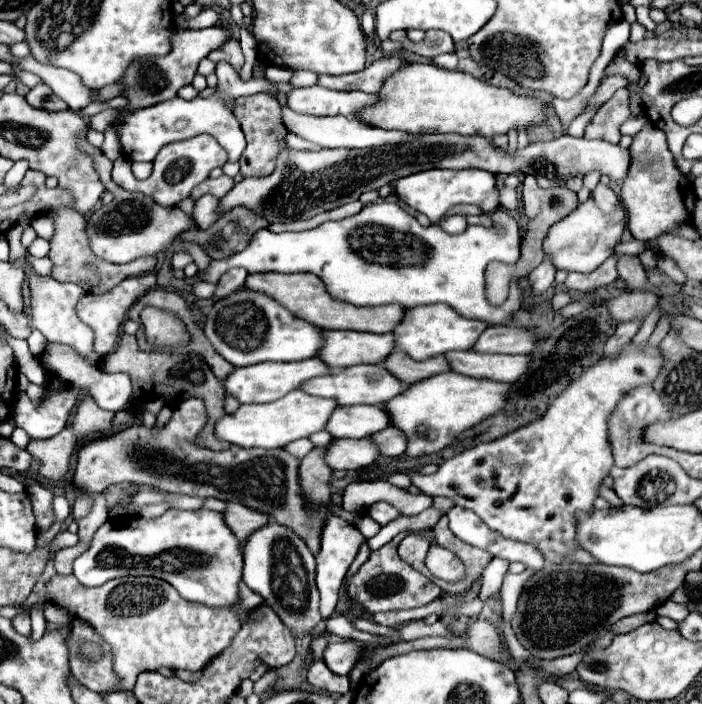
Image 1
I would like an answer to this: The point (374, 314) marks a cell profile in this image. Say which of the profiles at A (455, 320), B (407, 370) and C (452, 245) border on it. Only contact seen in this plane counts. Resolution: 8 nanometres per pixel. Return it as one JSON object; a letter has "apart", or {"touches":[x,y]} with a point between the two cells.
{"A":{"touches":[400,321]},"B":"apart","C":{"touches":[327,290]}}

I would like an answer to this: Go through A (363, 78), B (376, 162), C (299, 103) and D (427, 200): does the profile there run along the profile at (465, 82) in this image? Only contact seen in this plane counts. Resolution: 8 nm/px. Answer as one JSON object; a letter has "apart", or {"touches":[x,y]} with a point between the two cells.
{"A":{"touches":[390,75]},"B":{"touches":[455,133]},"C":{"touches":[367,106]},"D":"apart"}

